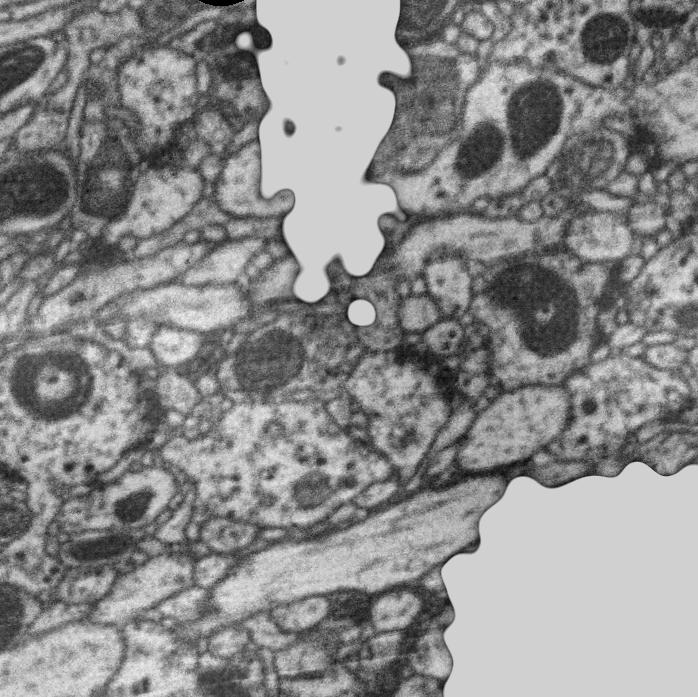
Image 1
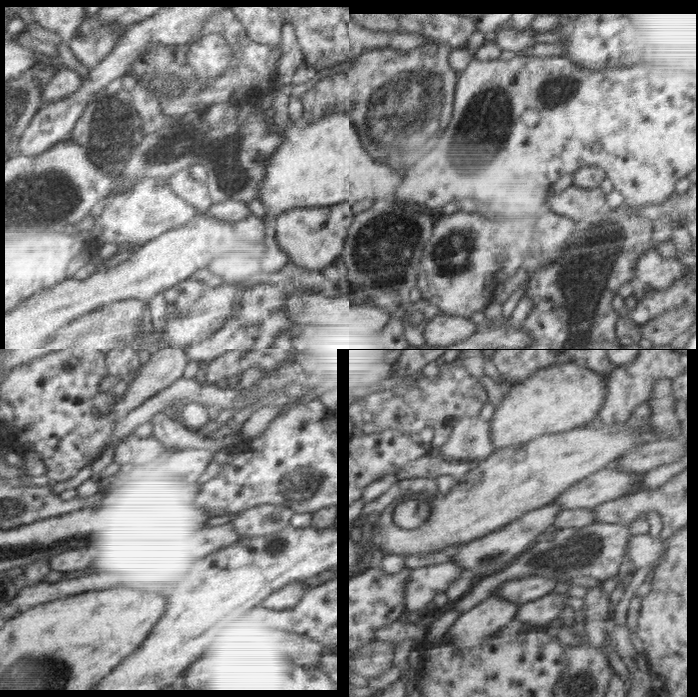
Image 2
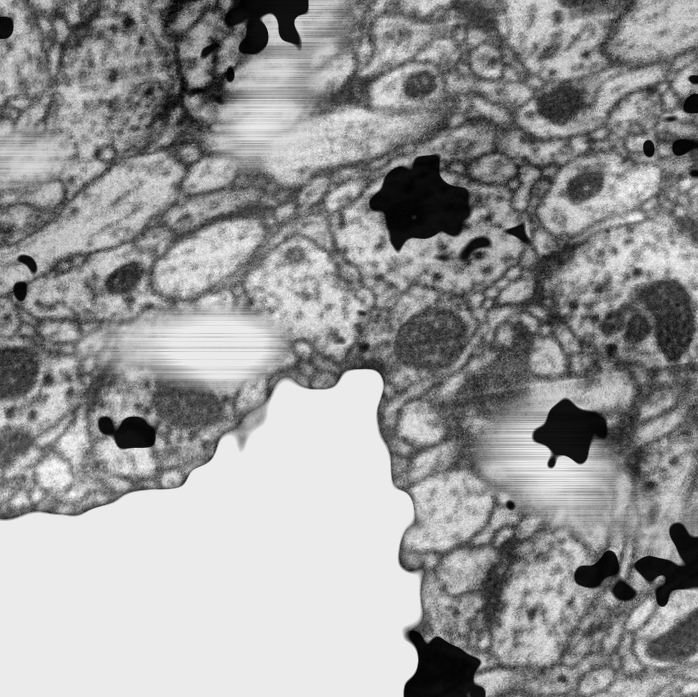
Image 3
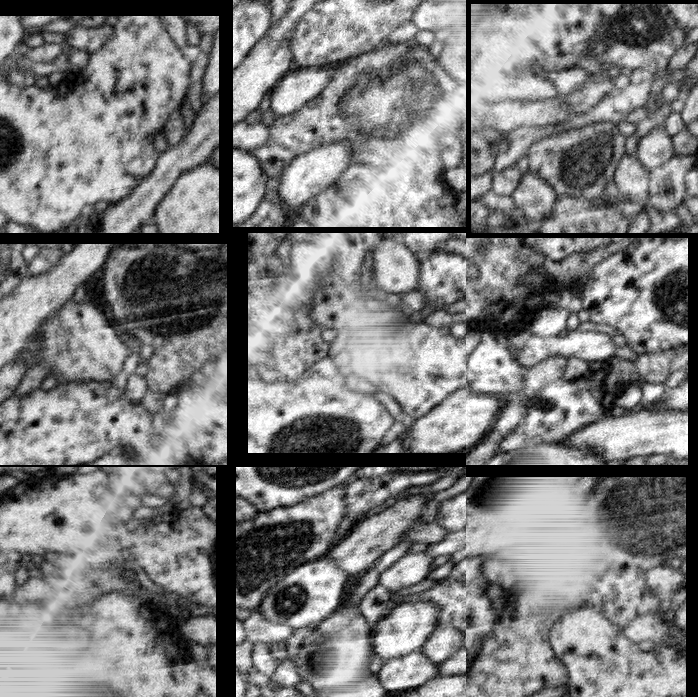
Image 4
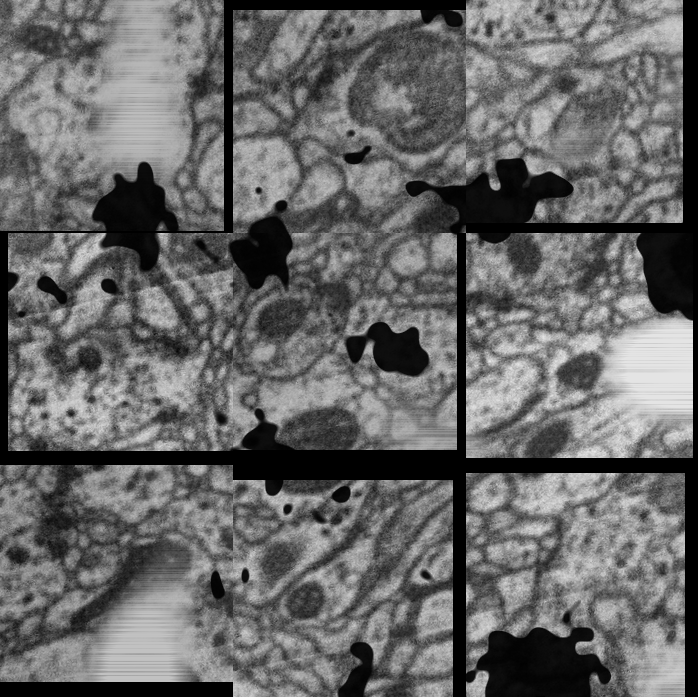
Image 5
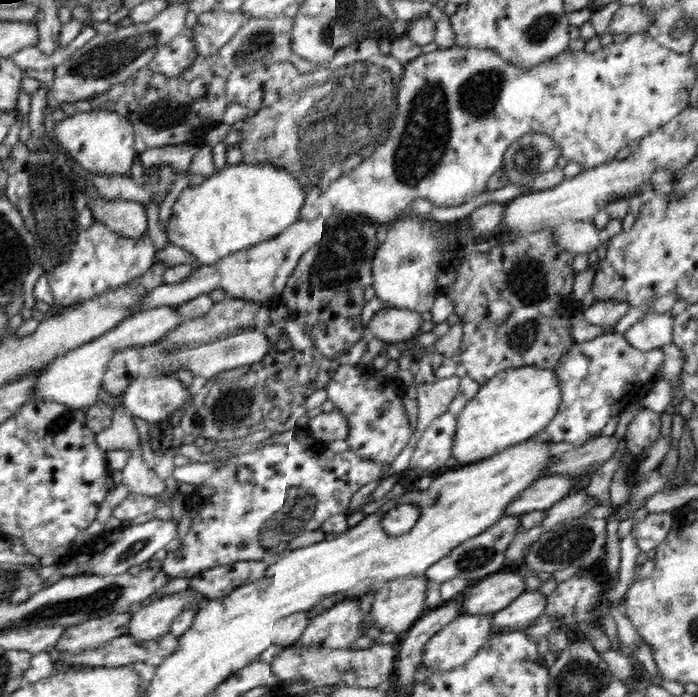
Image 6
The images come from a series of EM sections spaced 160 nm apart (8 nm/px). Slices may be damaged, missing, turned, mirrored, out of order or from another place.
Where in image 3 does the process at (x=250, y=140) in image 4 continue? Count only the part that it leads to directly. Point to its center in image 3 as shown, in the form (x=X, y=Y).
(x=467, y=568)

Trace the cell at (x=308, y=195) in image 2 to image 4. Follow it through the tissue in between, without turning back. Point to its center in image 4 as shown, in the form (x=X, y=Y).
(x=207, y=209)

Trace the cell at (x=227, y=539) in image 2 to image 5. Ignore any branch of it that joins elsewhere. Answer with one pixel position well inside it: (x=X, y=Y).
(x=147, y=563)

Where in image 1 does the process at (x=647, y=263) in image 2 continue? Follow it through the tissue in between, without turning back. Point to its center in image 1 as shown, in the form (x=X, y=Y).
(x=599, y=237)

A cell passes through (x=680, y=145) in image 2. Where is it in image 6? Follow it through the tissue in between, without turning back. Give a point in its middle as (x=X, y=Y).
(x=458, y=109)

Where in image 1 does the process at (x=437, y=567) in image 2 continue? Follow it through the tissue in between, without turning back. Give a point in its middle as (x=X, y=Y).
(x=398, y=609)

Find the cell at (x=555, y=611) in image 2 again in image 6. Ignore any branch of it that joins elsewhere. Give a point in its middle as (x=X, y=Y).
(x=526, y=611)

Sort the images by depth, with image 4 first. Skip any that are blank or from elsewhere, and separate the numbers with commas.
4, 5, 3, 1, 6, 2

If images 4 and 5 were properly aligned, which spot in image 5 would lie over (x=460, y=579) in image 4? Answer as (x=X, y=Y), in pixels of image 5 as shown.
(x=473, y=569)

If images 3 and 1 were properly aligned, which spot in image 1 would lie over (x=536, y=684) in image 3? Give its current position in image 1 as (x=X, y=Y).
(x=154, y=18)

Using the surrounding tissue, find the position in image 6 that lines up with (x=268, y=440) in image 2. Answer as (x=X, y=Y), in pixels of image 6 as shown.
(x=251, y=490)

